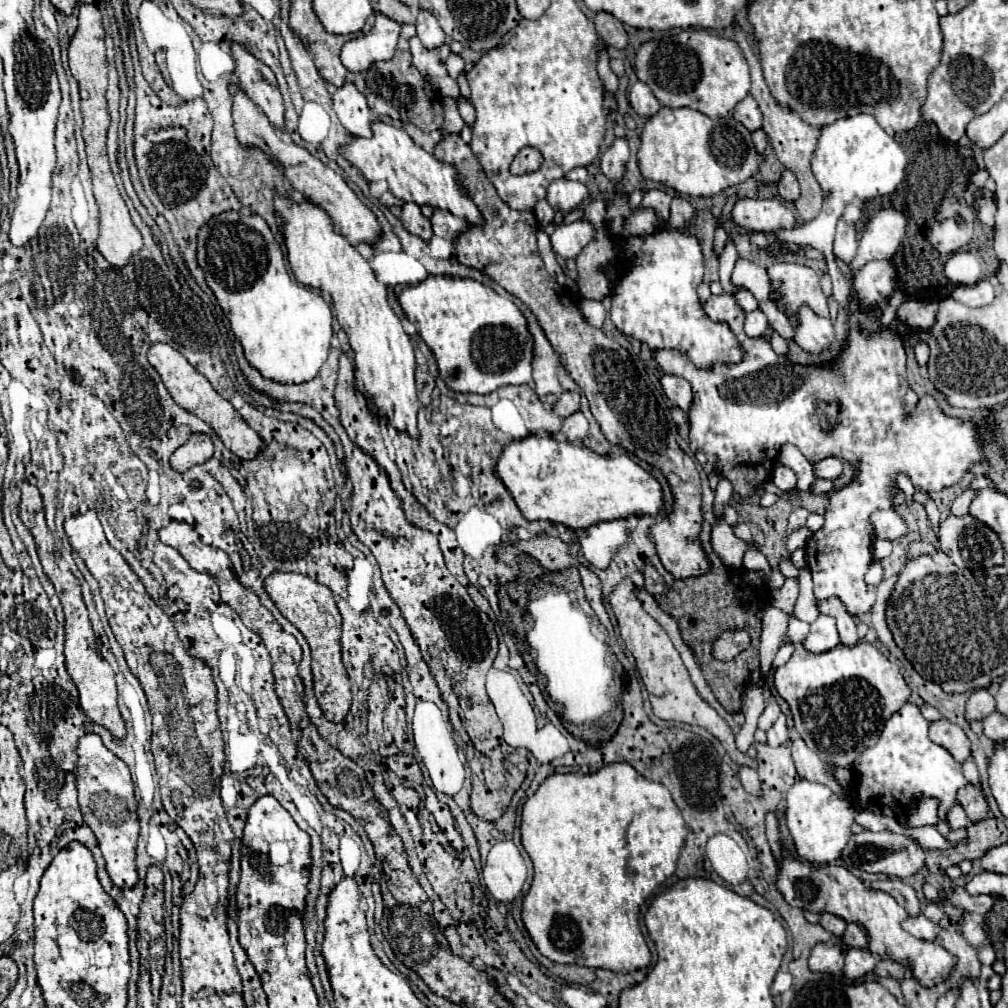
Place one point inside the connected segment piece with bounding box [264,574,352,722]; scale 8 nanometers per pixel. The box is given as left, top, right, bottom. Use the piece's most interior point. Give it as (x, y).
(310, 606)

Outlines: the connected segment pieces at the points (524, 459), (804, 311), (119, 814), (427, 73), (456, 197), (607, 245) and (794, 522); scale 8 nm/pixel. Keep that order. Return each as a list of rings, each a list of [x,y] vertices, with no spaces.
[[[528,436],[524,440],[510,442],[498,460],[496,474],[500,476],[504,486],[512,492],[524,518],[550,520],[556,524],[564,524],[572,530],[588,528],[604,520],[620,520],[626,516],[644,516],[644,514],[656,516],[664,506],[660,482],[640,464],[636,464],[628,454],[620,454],[616,458],[602,456],[582,444],[558,442],[550,436]]]
[[[800,306],[794,312],[794,318],[794,342],[802,350],[818,354],[830,346],[830,340],[834,340],[830,318],[818,318],[808,306]]]
[[[86,734],[78,742],[78,762],[76,762],[76,784],[78,784],[78,800],[84,822],[92,828],[98,838],[100,850],[106,858],[106,870],[112,882],[120,888],[134,888],[138,884],[136,870],[136,842],[140,836],[138,814],[136,814],[136,798],[134,798],[134,782],[130,778],[128,766],[110,752],[98,734]]]
[[[414,36],[410,40],[410,53],[414,66],[420,70],[420,74],[430,82],[430,86],[434,86],[436,92],[440,92],[440,96],[452,96],[458,98],[460,90],[456,80],[448,74],[446,64],[440,60],[440,50],[427,50],[420,44],[418,36]]]
[[[374,122],[372,130],[374,130],[372,138],[354,138],[350,144],[340,148],[342,156],[348,162],[352,162],[356,168],[360,168],[368,182],[386,180],[390,186],[390,192],[404,202],[444,208],[454,216],[476,226],[484,222],[480,210],[470,200],[466,188],[458,180],[458,170],[454,164],[446,164],[438,160],[434,154],[420,148],[402,128],[396,128],[384,122]]]
[[[596,230],[594,240],[576,258],[578,264],[578,288],[584,298],[604,300],[608,296],[608,278],[600,266],[614,258],[614,246],[610,242],[608,230]]]
[[[796,508],[796,510],[790,514],[790,520],[788,520],[788,532],[804,526],[804,524],[806,524],[806,518],[808,518],[808,510]]]

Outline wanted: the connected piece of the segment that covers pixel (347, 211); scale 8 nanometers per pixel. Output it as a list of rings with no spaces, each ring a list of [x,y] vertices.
[[[230,86],[230,92],[234,94],[234,124],[236,124],[236,136],[244,146],[258,146],[260,150],[268,152],[272,160],[276,160],[282,168],[284,174],[288,176],[288,180],[292,182],[294,190],[298,190],[304,198],[312,200],[314,204],[322,206],[328,216],[334,222],[334,228],[344,234],[352,244],[374,244],[380,240],[382,230],[378,224],[376,214],[350,190],[350,186],[344,182],[344,178],[340,174],[336,174],[330,166],[326,166],[322,160],[318,160],[316,156],[312,156],[306,148],[298,146],[292,142],[292,138],[288,134],[282,134],[278,128],[274,128],[266,114],[238,88],[238,86]]]

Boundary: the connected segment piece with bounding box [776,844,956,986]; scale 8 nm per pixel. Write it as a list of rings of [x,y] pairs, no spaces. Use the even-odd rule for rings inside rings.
[[[782,844],[780,868],[776,876],[776,888],[782,892],[790,906],[810,910],[810,912],[830,912],[846,922],[858,922],[866,928],[870,938],[870,952],[880,958],[890,958],[896,962],[910,962],[910,968],[922,986],[934,986],[948,978],[954,968],[956,958],[942,946],[926,940],[918,940],[902,930],[900,922],[908,918],[908,912],[886,892],[870,888],[866,882],[856,878],[844,866],[822,866],[802,862],[790,856]]]

